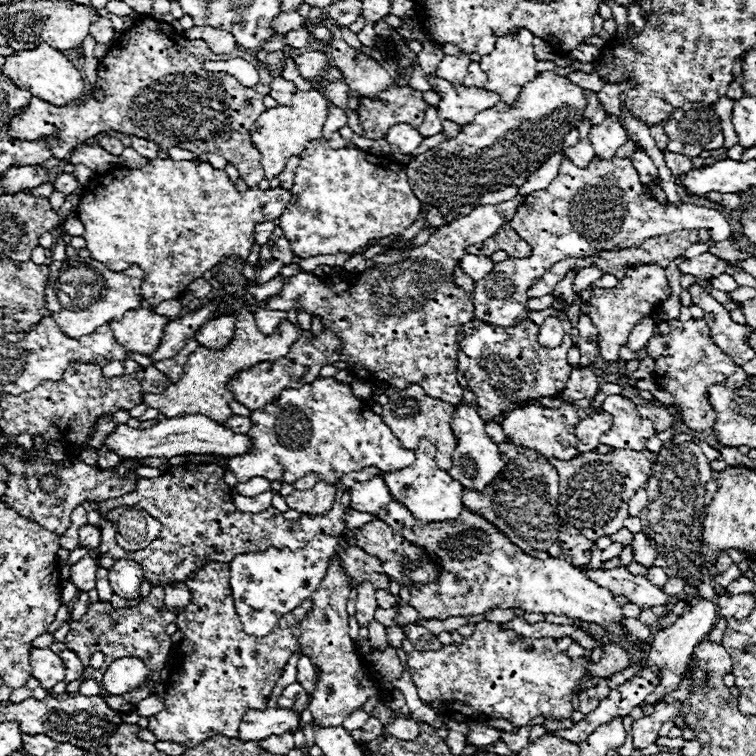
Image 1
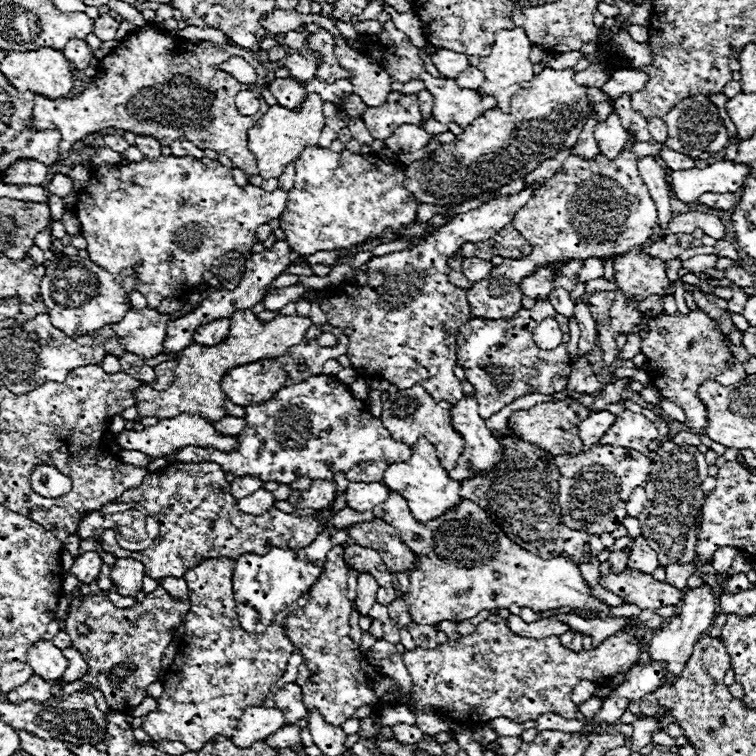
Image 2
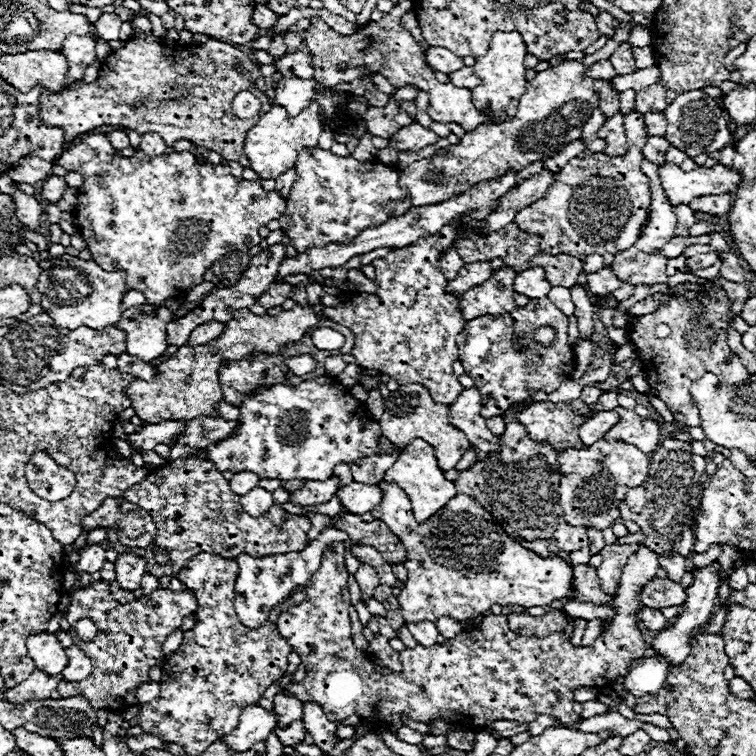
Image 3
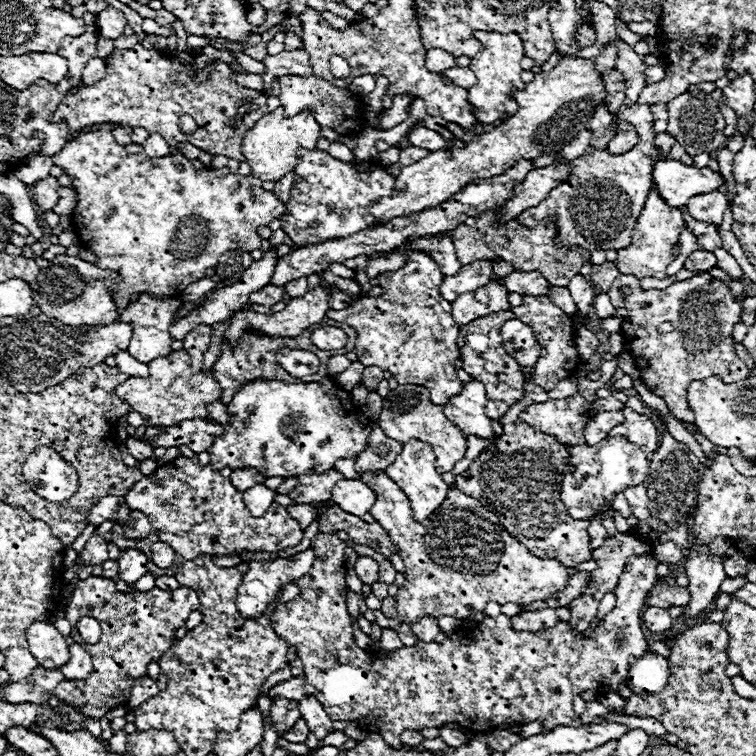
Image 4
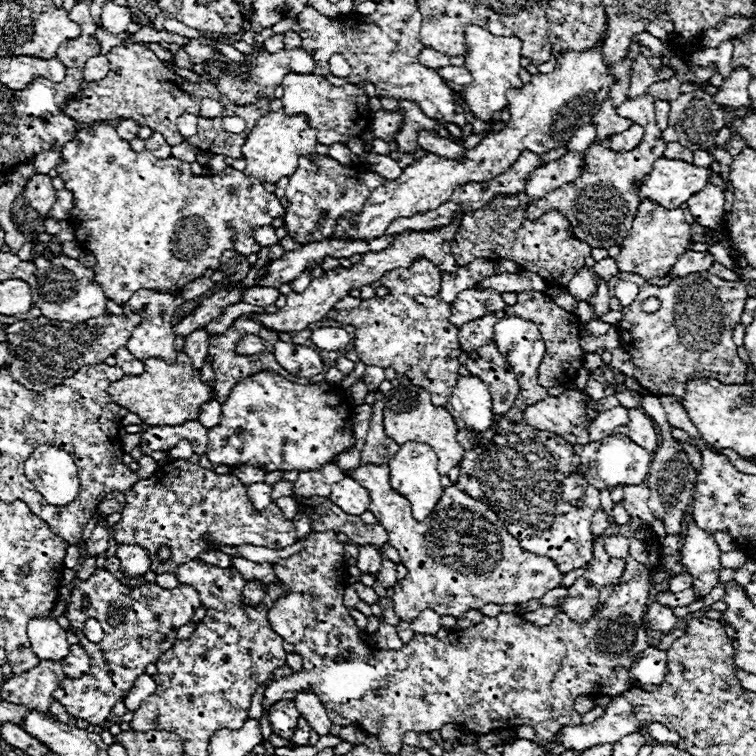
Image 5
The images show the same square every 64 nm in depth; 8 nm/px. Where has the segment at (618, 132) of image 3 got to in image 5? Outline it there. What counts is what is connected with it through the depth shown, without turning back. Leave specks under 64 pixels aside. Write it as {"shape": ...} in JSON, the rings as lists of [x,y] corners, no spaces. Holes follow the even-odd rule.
{"shape":[[[634,124],[632,128],[628,128],[628,130],[620,132],[620,134],[614,134],[610,138],[610,148],[616,150],[616,152],[628,152],[628,150],[636,148],[642,138],[644,138],[644,128]]]}

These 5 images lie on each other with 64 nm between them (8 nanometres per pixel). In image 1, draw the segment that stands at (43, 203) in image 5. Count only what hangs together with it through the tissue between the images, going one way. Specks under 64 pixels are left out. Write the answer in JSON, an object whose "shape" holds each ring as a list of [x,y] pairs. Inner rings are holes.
{"shape":[[[58,174],[54,180],[54,190],[62,192],[62,194],[72,194],[78,188],[78,180],[74,178],[74,174]]]}

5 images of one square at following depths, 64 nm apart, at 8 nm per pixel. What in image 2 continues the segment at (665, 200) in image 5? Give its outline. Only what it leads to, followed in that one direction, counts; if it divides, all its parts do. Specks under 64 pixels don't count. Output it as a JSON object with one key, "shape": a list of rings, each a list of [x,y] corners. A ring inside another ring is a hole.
{"shape":[[[728,160],[716,162],[706,168],[692,170],[668,170],[672,182],[670,190],[680,202],[694,202],[706,192],[714,194],[734,194],[742,188],[744,178],[750,174],[750,168],[744,164],[734,164]]]}

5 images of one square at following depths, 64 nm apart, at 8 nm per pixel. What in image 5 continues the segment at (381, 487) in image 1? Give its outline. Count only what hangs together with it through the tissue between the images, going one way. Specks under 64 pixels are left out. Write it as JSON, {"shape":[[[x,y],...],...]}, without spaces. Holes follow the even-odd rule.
{"shape":[[[344,478],[340,482],[336,482],[332,486],[332,492],[330,492],[330,500],[346,514],[352,514],[352,516],[360,516],[368,510],[368,504],[370,504],[370,496],[368,492],[352,478]]]}

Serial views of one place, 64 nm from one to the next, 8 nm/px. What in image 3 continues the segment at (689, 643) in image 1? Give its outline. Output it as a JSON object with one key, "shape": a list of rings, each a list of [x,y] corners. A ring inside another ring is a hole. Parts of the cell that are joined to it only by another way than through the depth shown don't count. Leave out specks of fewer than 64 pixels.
{"shape":[[[712,562],[712,564],[704,566],[704,568],[694,568],[692,576],[694,576],[694,582],[692,582],[692,586],[686,588],[688,604],[684,604],[682,612],[676,618],[676,624],[668,626],[652,642],[652,646],[658,650],[658,654],[664,656],[670,664],[678,664],[680,660],[684,660],[688,656],[688,650],[690,650],[688,640],[708,624],[710,614],[716,610],[716,604],[718,604],[718,586],[722,582],[722,568],[720,568],[720,564]]]}

